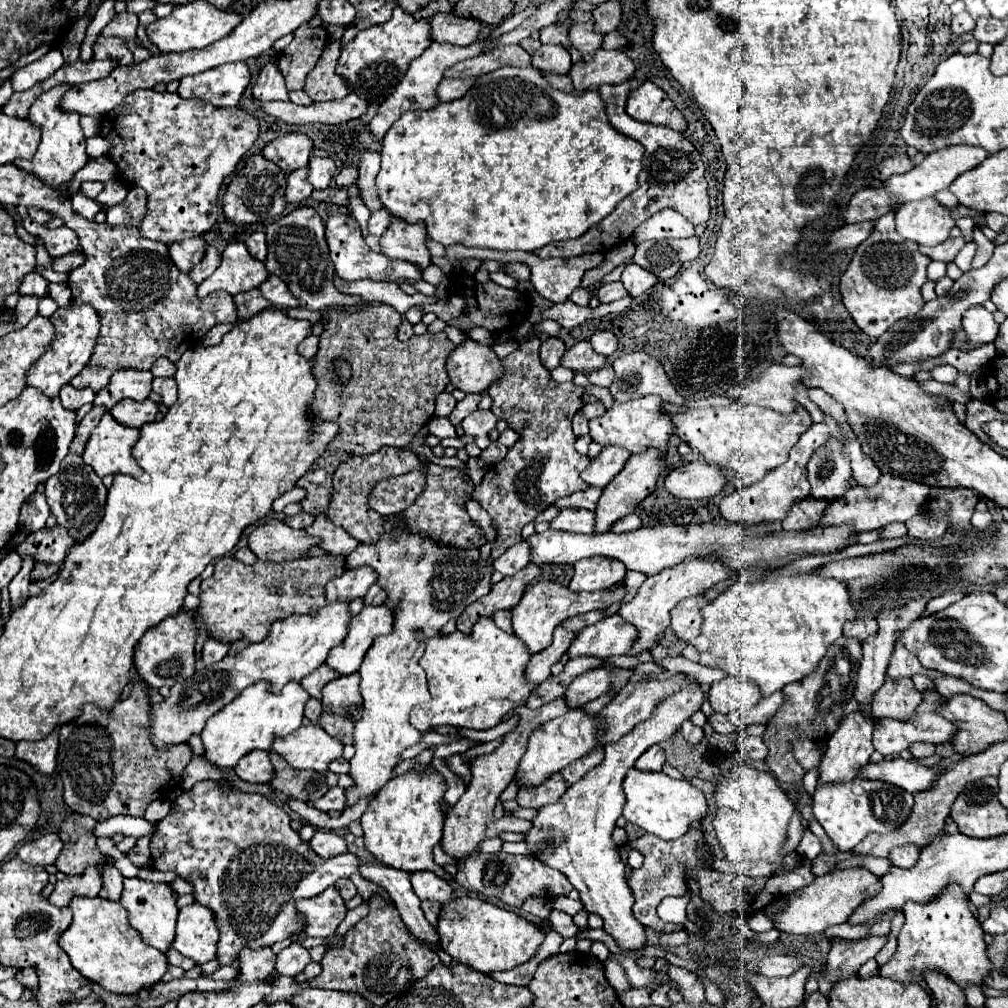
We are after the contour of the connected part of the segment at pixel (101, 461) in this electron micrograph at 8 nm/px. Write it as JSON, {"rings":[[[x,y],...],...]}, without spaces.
{"rings":[[[109,412],[103,414],[101,422],[93,430],[83,460],[93,466],[93,470],[103,478],[107,474],[129,474],[141,476],[141,468],[131,456],[131,448],[139,438],[137,428],[119,424]]]}

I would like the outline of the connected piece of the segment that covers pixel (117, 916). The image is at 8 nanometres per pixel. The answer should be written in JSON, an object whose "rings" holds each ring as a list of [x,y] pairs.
{"rings":[[[101,896],[73,898],[69,902],[69,910],[73,912],[73,922],[61,934],[59,946],[67,952],[73,968],[85,978],[115,994],[135,994],[141,988],[159,982],[167,972],[167,954],[157,952],[157,948],[137,938],[137,932],[133,932],[127,912],[119,902],[101,900]]]}

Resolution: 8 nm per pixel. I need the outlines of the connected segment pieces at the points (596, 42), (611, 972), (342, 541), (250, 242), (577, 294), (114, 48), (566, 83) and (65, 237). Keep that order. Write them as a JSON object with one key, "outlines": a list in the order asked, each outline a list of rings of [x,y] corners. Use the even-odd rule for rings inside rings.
{"outlines":[[[[593,22],[573,24],[569,28],[569,42],[573,44],[573,48],[577,48],[581,52],[581,58],[585,62],[589,62],[593,58],[595,50],[601,48],[601,40],[603,40],[603,34],[593,32]]],[[[609,958],[605,964],[607,964],[607,968],[605,968],[607,980],[609,980],[609,984],[615,988],[615,992],[617,992],[617,994],[621,994],[621,992],[629,990],[631,986],[629,986],[629,982],[627,982],[625,970],[623,970],[623,966],[619,964],[619,960],[615,960],[615,958]]],[[[317,514],[315,522],[305,530],[309,532],[309,536],[317,536],[321,540],[321,544],[317,546],[327,554],[349,556],[359,546],[359,542],[353,536],[349,536],[343,528],[337,528],[329,520],[325,520],[325,514]]],[[[253,232],[253,234],[245,240],[245,246],[249,248],[249,252],[251,252],[257,260],[265,260],[267,246],[265,246],[265,234],[263,234],[263,232]]],[[[578,287],[569,296],[569,300],[579,304],[579,306],[587,306],[591,296],[593,296],[594,291],[589,291],[585,288]]],[[[97,38],[97,42],[93,44],[93,56],[95,58],[115,58],[119,60],[121,66],[133,64],[133,54],[131,50],[125,46],[125,40],[121,38]]],[[[543,72],[547,76],[547,80],[551,82],[553,88],[559,88],[559,90],[565,90],[565,92],[573,92],[573,84],[571,84],[571,78],[569,76],[557,76],[557,74],[549,74],[549,72]]],[[[25,218],[23,220],[23,228],[29,232],[29,234],[35,234],[39,236],[43,242],[45,242],[45,248],[47,252],[51,254],[51,258],[57,258],[57,256],[63,256],[67,252],[73,252],[79,248],[79,240],[77,240],[77,234],[67,228],[67,226],[61,226],[61,228],[55,228],[55,230],[49,230],[45,226],[39,226],[37,228],[37,222]]]]}

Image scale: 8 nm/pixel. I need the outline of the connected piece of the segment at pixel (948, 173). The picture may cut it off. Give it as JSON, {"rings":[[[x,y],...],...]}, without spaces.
{"rings":[[[953,146],[953,148],[941,148],[937,152],[931,152],[929,156],[925,156],[925,160],[917,166],[913,166],[909,172],[891,176],[887,182],[883,182],[885,190],[893,196],[897,196],[901,202],[911,202],[911,200],[921,200],[927,196],[935,196],[935,192],[939,190],[947,190],[949,184],[963,174],[965,170],[971,170],[975,166],[979,166],[985,158],[989,156],[989,152],[985,152],[983,148],[973,148],[973,146]]]}

